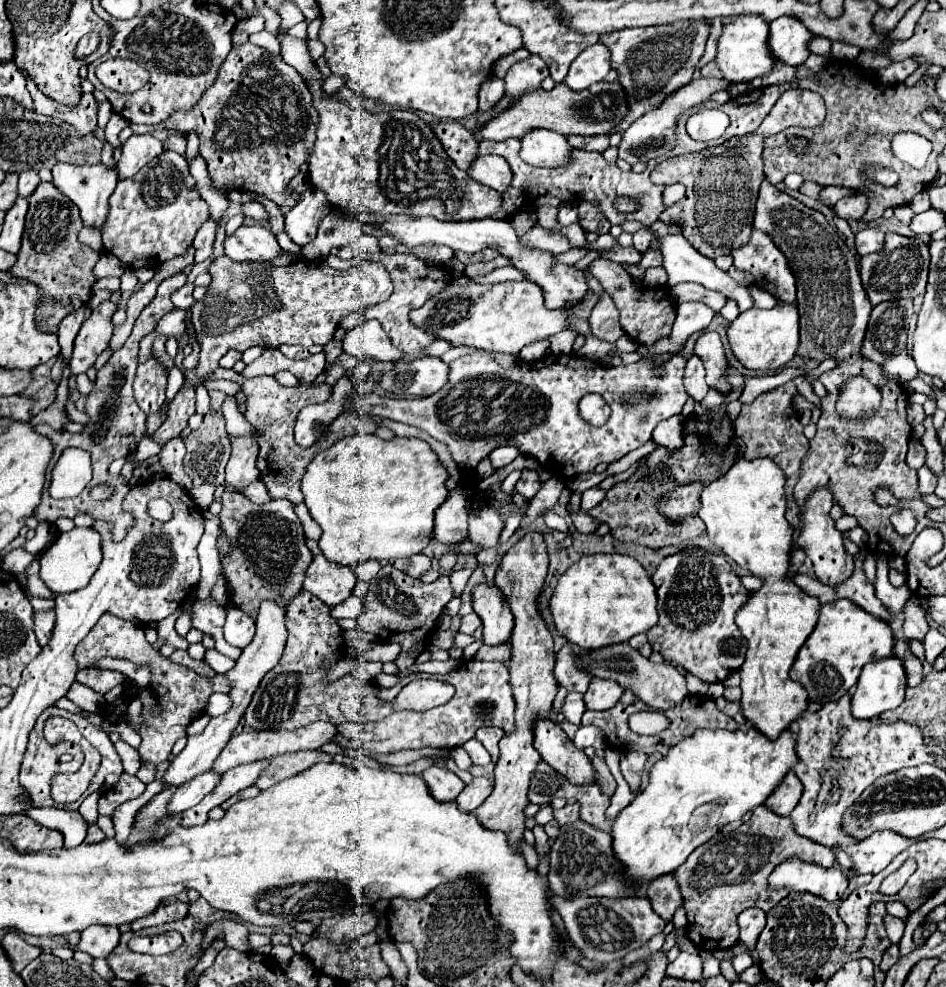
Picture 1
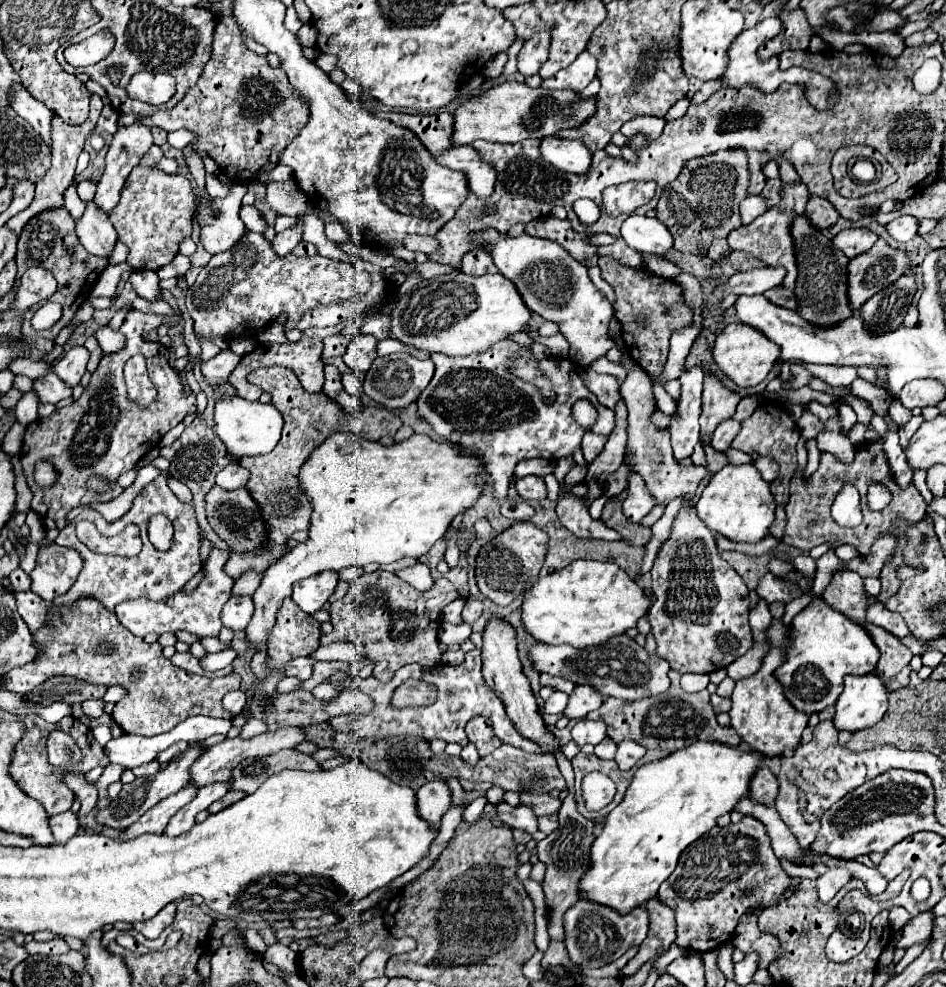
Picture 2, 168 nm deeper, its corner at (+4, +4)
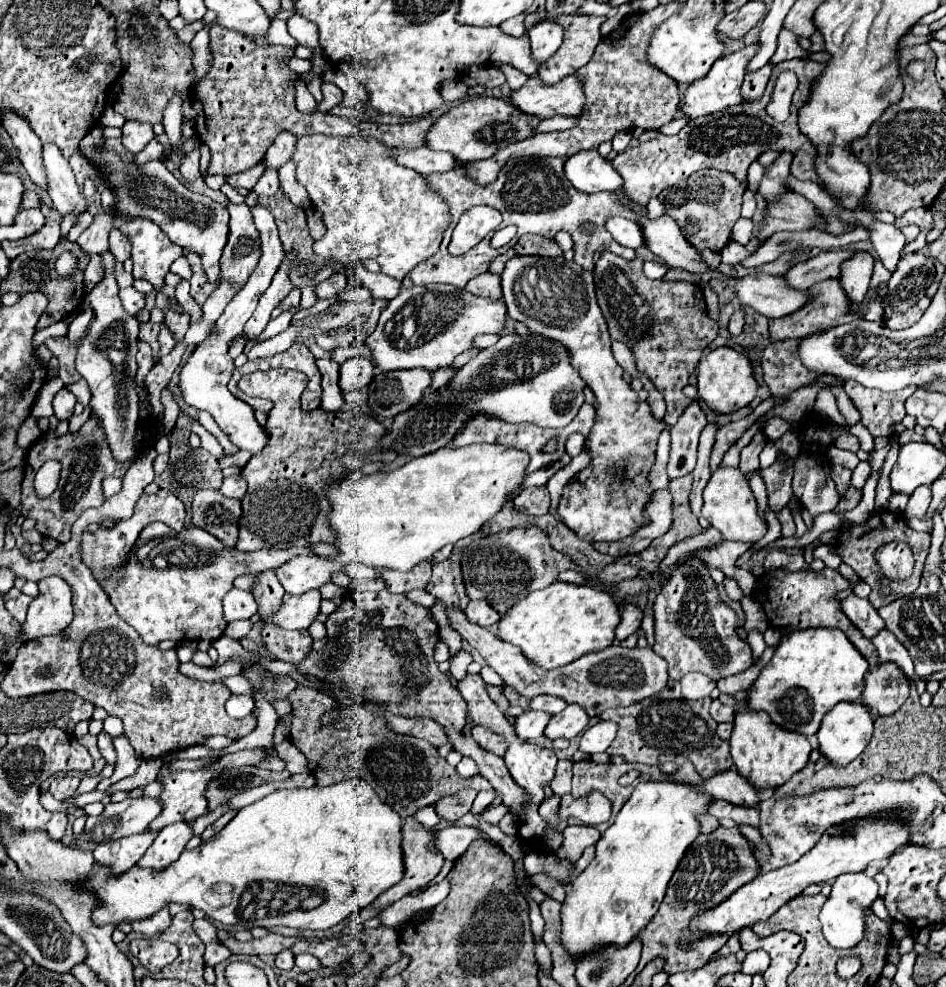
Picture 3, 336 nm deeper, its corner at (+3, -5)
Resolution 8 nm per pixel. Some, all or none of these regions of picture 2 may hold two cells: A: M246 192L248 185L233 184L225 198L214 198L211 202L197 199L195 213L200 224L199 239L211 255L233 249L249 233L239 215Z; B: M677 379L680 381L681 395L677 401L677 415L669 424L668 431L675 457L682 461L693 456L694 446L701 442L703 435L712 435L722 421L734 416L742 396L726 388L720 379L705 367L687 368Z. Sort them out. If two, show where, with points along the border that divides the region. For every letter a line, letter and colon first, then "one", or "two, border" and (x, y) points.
A: one
B: two, border (701, 367), (703, 376), (698, 424), (702, 435)

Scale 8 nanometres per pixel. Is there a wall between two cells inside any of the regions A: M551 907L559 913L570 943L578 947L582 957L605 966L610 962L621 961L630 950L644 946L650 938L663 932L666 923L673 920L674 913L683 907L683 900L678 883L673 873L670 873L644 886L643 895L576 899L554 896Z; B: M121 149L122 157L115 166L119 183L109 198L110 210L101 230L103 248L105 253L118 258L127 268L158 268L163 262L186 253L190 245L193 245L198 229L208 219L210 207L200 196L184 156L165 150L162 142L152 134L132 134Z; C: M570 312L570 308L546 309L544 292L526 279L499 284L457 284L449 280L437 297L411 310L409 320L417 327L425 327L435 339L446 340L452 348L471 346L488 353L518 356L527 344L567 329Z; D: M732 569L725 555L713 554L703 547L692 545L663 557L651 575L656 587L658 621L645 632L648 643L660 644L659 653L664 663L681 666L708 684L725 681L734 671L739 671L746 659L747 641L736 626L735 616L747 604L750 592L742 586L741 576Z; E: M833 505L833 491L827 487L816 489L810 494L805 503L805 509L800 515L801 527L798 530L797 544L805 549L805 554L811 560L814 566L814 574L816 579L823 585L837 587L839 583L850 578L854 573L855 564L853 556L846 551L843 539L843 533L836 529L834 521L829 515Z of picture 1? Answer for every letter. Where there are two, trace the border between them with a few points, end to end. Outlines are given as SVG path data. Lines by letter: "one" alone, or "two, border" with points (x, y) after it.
A: two, border (642, 895), (647, 898), (653, 911), (665, 923)
B: two, border (164, 151), (146, 163), (132, 177), (119, 181)
C: one
D: one
E: one

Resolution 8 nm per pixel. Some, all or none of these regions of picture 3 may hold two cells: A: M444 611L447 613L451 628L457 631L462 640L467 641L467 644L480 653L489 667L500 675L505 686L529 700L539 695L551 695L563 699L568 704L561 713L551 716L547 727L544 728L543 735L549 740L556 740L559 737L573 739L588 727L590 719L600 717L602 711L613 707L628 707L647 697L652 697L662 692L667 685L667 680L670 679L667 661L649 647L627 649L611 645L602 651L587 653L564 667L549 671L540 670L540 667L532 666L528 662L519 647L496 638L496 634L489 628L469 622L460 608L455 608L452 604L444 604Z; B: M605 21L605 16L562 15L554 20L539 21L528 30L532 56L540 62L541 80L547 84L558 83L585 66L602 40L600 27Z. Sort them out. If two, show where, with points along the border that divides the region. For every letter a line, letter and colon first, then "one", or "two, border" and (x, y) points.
A: two, border (568, 704), (575, 703), (590, 718)
B: two, border (553, 20), (563, 29), (563, 36), (556, 51), (545, 62), (540, 64)

